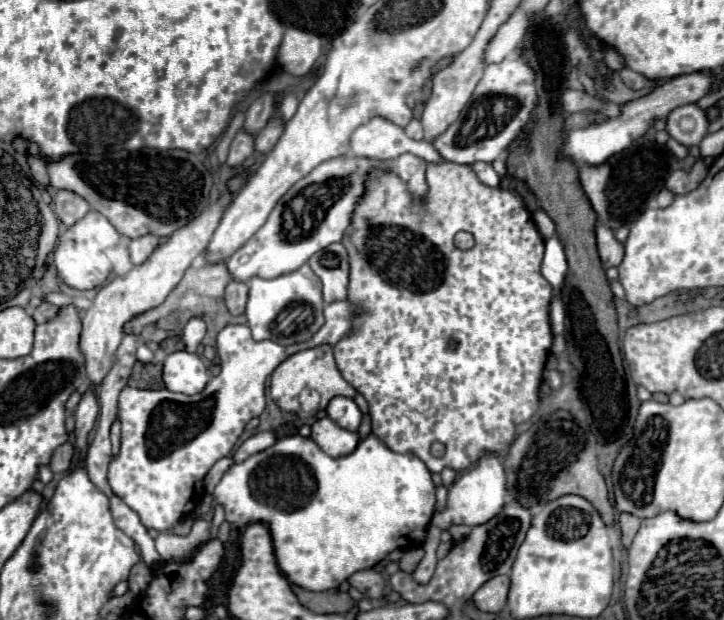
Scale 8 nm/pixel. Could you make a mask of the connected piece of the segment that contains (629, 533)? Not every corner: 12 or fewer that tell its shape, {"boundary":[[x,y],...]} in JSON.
{"boundary":[[620,514],[622,544],[628,548],[640,528],[640,518]]}

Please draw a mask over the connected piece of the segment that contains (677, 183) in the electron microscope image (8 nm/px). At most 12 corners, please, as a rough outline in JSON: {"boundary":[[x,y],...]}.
{"boundary":[[702,160],[690,172],[674,170],[666,188],[678,196],[696,190],[706,178]]}

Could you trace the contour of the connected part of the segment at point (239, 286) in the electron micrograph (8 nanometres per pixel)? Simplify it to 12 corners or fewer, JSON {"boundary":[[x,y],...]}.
{"boundary":[[230,282],[224,302],[230,314],[240,316],[246,306],[248,286]]}

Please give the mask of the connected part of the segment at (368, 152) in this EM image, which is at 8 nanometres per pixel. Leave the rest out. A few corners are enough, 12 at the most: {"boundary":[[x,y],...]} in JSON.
{"boundary":[[374,116],[350,136],[350,152],[394,160],[406,152],[444,162],[432,144]]}

